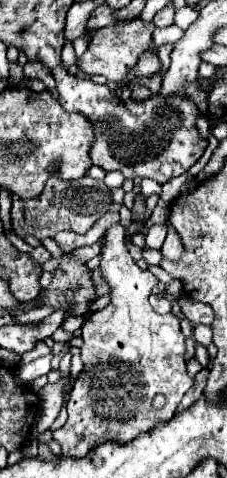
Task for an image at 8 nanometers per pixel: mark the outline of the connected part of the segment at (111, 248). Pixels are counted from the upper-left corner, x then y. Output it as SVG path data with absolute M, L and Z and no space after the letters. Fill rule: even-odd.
M112 225L104 237L104 249L102 249L102 275L110 283L112 301L104 309L92 313L82 327L82 347L80 357L84 363L82 373L76 377L72 385L72 393L68 399L68 421L62 429L54 431L54 441L60 443L62 453L68 457L84 457L88 451L98 447L106 441L116 443L128 443L136 439L140 433L150 431L158 423L166 423L174 417L174 411L178 403L182 401L184 393L192 387L192 379L186 373L186 361L184 361L184 335L180 331L178 317L172 313L158 315L152 311L148 297L152 289L158 287L158 279L150 273L140 269L132 255L126 249L124 243L124 227ZM154 395L164 395L166 403L162 409L152 407Z

